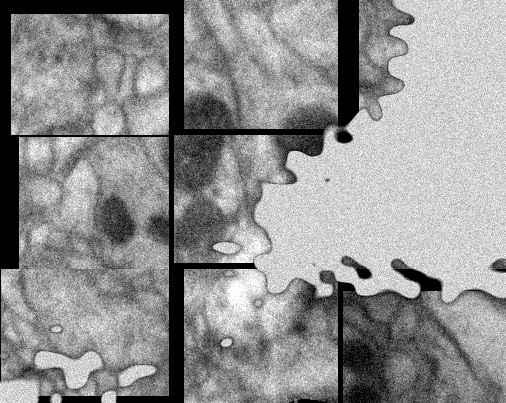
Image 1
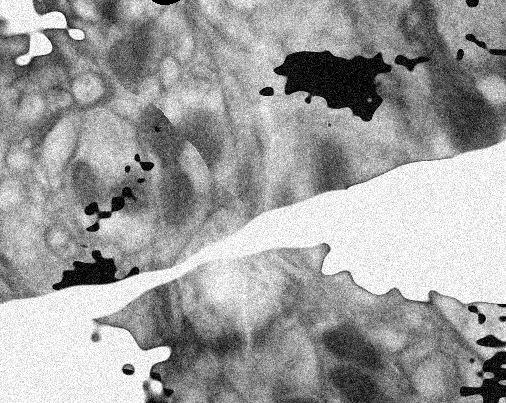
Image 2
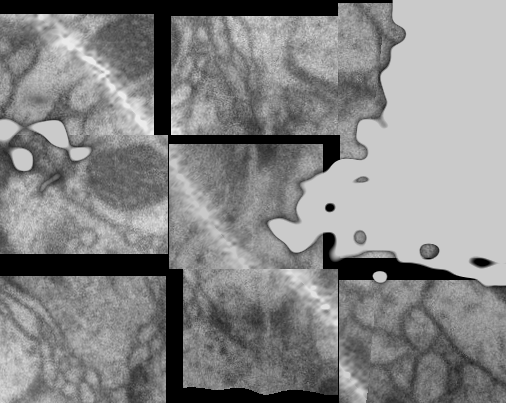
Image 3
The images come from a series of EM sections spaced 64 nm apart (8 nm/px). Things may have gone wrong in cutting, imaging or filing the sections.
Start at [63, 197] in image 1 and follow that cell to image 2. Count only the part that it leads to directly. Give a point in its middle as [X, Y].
[54, 150]

